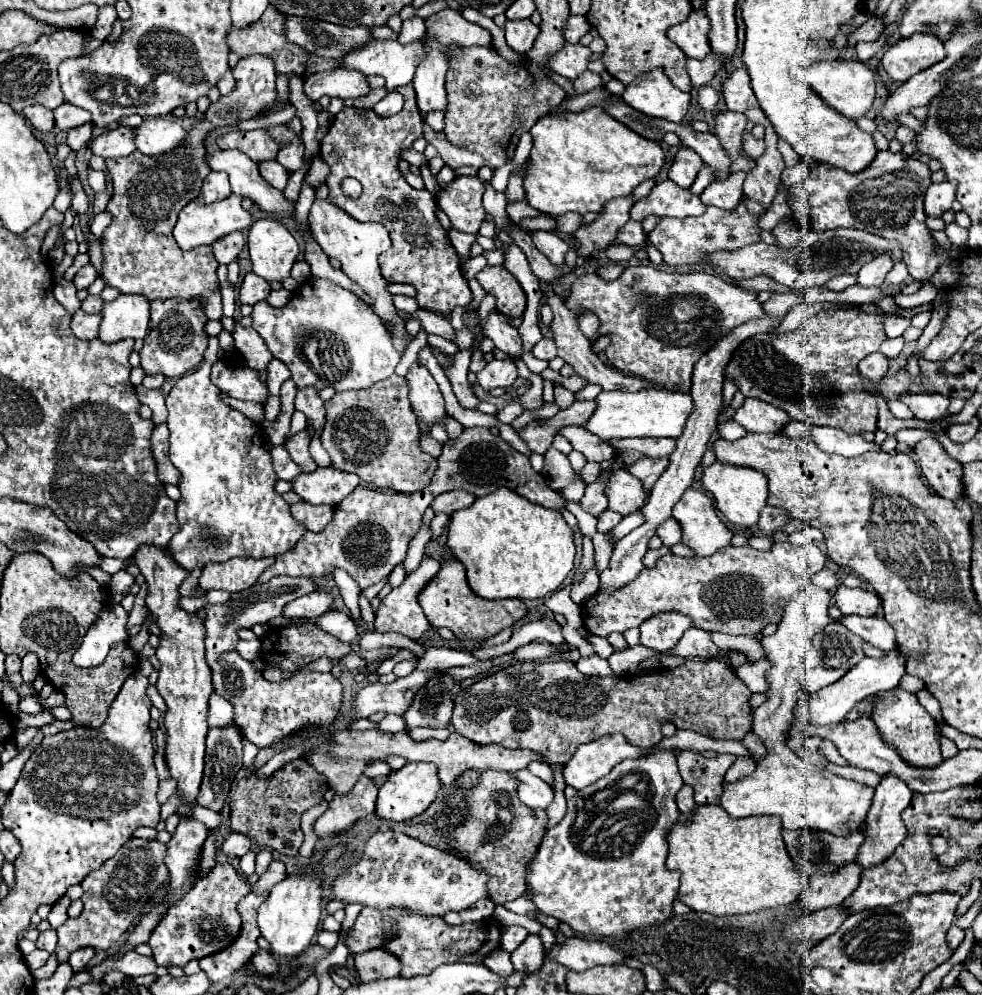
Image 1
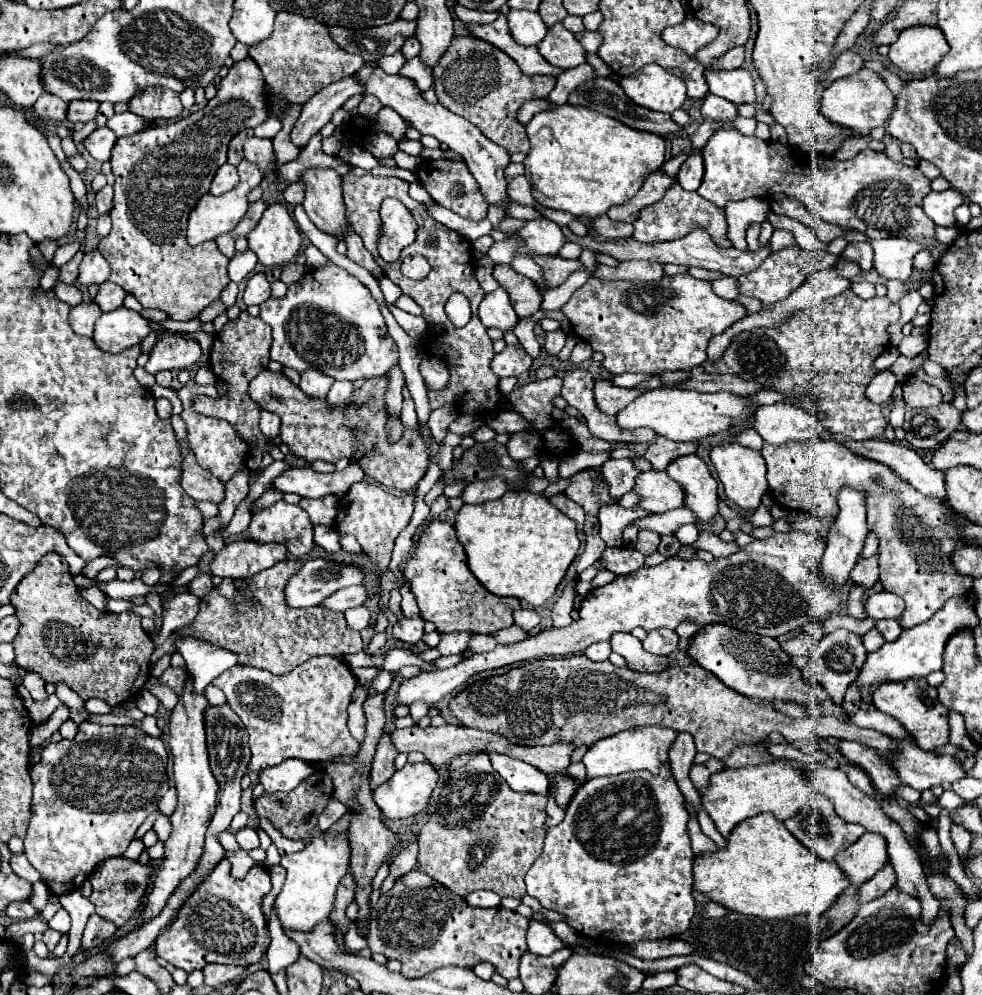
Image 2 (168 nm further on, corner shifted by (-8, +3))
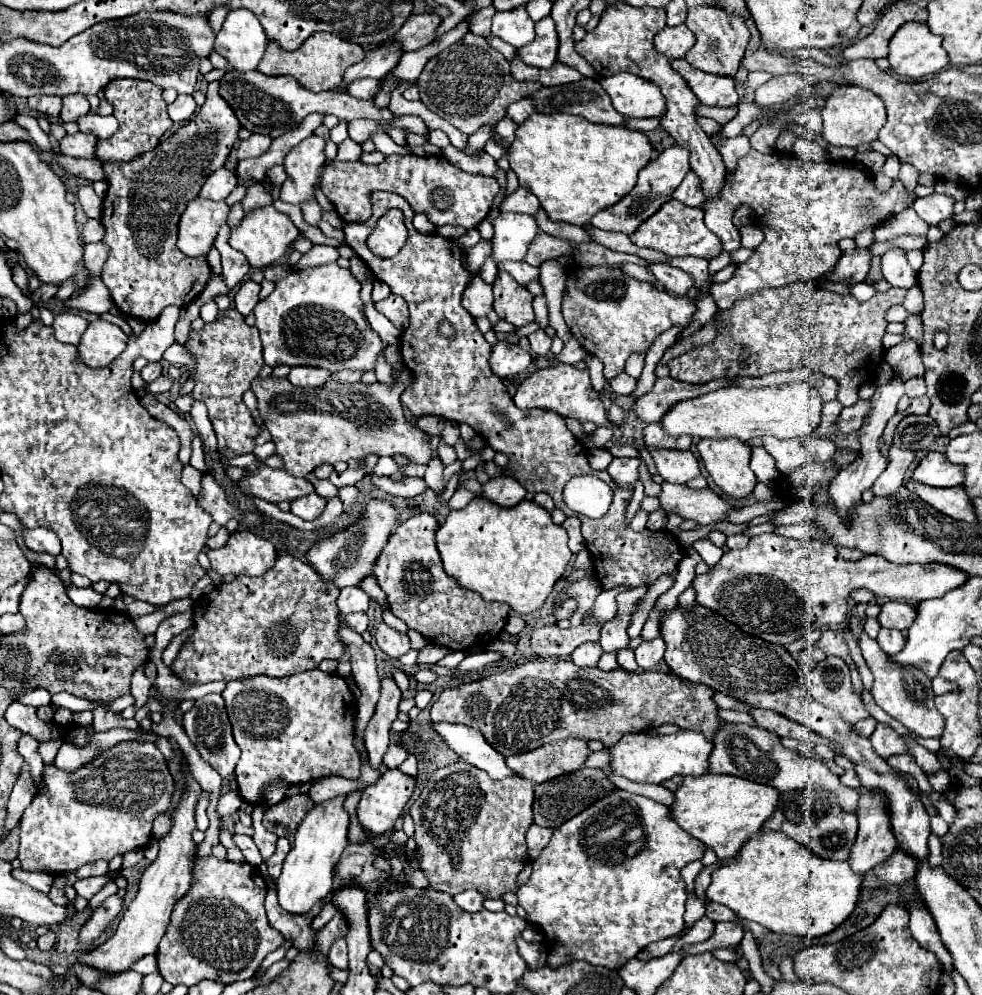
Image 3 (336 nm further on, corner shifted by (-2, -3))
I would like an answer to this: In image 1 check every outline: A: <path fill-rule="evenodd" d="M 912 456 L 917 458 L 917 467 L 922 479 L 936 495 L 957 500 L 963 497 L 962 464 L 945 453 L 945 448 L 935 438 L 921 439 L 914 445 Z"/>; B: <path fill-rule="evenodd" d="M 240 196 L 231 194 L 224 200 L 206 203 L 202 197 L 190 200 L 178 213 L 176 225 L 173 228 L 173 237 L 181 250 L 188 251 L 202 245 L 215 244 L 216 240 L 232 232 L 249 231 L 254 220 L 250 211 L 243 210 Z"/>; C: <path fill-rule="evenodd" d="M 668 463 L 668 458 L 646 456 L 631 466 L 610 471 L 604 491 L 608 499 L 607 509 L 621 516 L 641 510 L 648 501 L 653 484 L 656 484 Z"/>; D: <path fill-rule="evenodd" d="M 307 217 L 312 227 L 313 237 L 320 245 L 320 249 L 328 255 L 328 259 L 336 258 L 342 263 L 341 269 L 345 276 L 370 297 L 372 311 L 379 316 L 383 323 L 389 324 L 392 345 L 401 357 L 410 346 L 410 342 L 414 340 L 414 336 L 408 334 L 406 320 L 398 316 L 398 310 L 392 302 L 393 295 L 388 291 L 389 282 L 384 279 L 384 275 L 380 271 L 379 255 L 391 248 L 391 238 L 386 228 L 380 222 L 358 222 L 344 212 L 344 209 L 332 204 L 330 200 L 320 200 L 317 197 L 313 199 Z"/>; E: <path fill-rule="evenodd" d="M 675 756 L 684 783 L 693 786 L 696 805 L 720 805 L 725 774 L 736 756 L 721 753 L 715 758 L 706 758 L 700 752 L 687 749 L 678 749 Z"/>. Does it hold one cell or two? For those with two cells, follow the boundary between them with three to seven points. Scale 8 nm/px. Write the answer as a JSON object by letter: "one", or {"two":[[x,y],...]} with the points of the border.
{"A":"one","B":"one","C":{"two":[[626,467],[639,481],[648,493]]},"D":"one","E":"one"}

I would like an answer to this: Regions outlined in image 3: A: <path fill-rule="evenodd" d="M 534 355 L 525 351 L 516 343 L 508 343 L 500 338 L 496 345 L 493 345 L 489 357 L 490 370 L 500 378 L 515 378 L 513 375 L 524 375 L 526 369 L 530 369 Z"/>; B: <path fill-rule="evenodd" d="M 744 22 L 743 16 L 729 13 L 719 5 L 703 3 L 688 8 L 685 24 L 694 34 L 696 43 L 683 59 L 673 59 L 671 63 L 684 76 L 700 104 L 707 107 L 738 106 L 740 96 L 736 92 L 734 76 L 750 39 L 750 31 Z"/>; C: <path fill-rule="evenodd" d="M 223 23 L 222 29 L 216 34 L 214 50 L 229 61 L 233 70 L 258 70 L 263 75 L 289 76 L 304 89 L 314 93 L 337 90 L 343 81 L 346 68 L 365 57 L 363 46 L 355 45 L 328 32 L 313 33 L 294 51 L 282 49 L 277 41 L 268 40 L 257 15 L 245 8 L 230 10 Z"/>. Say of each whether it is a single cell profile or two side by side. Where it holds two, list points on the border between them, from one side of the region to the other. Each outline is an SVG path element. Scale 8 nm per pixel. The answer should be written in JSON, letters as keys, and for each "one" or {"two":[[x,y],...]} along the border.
{"A":"one","B":{"two":[[683,57],[695,68],[716,74],[726,74],[733,78]]},"C":{"two":[[269,40],[257,63],[257,69]]}}

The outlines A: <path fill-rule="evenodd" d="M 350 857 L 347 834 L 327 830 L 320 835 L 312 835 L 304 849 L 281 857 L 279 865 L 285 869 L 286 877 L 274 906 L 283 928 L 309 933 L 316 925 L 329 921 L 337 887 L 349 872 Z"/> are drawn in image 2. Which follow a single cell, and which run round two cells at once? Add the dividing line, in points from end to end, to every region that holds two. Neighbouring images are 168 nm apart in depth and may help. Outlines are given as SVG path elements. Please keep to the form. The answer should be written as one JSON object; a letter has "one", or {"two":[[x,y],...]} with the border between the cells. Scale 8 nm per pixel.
{"A":"one"}

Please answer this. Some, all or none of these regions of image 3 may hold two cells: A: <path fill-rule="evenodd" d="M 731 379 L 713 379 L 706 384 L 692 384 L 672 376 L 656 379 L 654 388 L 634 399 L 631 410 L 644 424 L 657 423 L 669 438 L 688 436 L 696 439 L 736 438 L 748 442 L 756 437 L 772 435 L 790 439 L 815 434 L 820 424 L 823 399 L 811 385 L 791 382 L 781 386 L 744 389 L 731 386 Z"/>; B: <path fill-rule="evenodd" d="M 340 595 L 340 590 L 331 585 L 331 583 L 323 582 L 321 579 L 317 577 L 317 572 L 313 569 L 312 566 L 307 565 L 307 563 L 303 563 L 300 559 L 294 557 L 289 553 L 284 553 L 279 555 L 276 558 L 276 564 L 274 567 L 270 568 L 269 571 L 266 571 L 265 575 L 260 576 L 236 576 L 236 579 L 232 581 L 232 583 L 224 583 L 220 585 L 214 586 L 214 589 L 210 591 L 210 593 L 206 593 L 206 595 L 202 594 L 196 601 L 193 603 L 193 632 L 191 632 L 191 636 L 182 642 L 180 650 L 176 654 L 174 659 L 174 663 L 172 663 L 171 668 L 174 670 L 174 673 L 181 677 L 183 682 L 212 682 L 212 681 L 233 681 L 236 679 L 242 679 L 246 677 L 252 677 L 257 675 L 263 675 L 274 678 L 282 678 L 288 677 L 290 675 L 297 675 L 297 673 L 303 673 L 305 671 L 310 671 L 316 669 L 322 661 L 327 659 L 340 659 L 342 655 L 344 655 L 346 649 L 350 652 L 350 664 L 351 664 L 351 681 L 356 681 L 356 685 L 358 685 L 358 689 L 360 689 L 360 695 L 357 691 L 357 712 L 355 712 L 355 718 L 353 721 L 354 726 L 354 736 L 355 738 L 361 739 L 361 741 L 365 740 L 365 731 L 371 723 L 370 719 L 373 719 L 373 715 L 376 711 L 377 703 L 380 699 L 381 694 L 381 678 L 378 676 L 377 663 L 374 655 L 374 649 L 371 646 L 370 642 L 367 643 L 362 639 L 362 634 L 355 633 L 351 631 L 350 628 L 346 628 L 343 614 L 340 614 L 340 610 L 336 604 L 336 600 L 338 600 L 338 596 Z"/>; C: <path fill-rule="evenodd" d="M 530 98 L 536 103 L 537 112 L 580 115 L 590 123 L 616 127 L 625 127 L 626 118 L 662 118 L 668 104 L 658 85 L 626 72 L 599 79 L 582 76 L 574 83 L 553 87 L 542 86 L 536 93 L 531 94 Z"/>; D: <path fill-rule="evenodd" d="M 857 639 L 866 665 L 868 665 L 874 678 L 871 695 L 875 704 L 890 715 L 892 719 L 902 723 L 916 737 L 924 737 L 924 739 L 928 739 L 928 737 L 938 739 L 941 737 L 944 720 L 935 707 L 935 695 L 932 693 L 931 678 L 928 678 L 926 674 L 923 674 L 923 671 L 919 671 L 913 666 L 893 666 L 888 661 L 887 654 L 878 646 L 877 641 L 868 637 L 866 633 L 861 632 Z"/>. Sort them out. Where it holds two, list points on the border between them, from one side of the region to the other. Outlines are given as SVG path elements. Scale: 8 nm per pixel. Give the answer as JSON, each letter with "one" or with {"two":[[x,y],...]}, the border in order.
{"A":{"two":[[729,385],[705,392],[699,396],[679,400],[659,421]]},"B":{"two":[[339,613],[338,633],[347,648]]},"C":{"two":[[598,79],[611,104],[627,117]]},"D":"one"}

